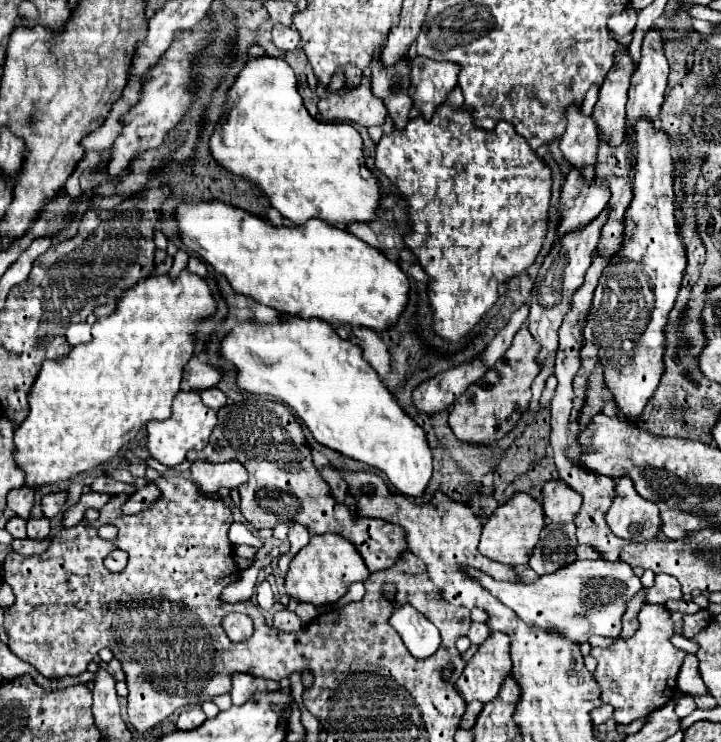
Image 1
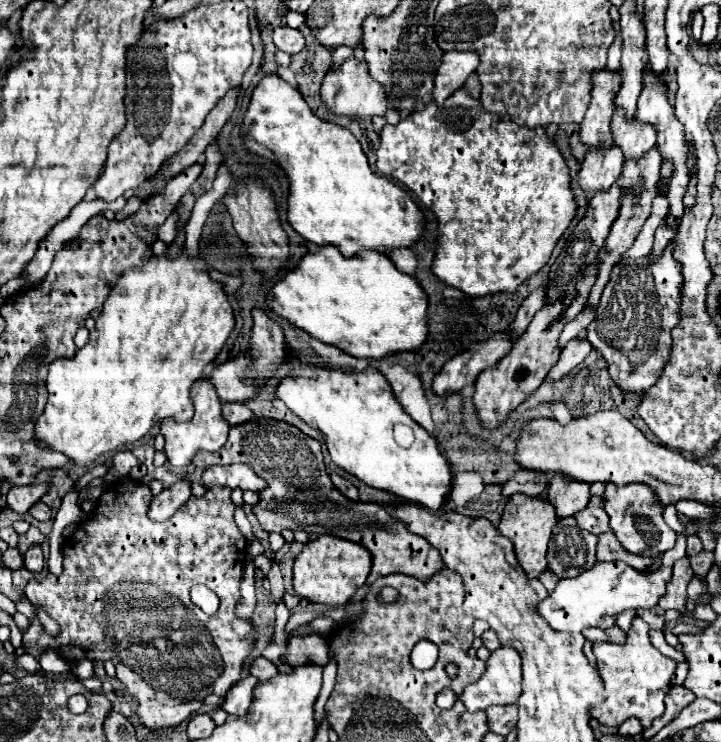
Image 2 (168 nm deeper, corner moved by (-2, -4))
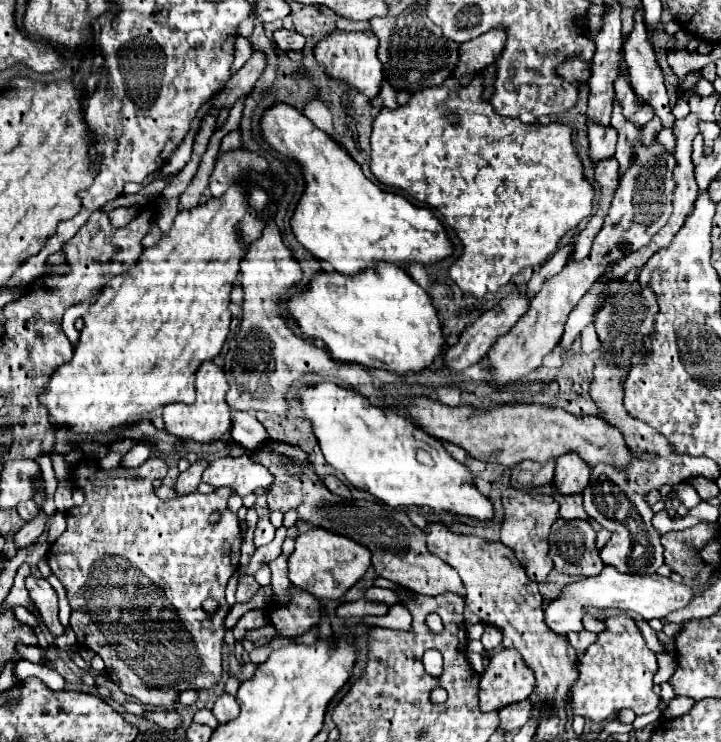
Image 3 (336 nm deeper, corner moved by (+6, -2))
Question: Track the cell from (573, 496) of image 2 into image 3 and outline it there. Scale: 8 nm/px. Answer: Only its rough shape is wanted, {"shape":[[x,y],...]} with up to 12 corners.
{"shape":[[578,454],[556,458],[554,488],[576,494],[590,482]]}

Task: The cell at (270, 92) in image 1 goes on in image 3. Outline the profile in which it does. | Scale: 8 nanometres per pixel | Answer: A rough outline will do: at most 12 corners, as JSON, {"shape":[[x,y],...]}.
{"shape":[[288,104],[262,118],[300,162],[298,242],[336,272],[454,254],[428,208],[380,190]]}

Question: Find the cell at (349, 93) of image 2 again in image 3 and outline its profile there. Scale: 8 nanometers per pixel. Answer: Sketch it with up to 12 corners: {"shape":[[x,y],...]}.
{"shape":[[332,30],[314,46],[328,76],[370,100],[382,84],[378,38]]}

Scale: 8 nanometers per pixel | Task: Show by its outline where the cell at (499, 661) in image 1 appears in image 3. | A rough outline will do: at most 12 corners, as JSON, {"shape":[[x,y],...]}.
{"shape":[[516,650],[494,654],[480,676],[480,710],[526,700],[534,674]]}

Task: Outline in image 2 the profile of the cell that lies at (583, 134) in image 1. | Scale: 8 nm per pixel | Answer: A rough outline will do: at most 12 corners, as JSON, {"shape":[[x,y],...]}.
{"shape":[[594,72],[580,124],[586,148],[610,148],[616,74]]}

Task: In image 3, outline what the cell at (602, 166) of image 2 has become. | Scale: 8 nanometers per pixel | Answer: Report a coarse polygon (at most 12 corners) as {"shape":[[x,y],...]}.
{"shape":[[588,122],[592,162],[612,158],[616,130]]}

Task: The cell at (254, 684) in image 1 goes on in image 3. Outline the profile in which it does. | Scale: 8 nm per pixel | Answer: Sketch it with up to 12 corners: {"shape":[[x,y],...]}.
{"shape":[[222,694],[214,712],[218,724],[226,724],[238,716],[234,696]]}

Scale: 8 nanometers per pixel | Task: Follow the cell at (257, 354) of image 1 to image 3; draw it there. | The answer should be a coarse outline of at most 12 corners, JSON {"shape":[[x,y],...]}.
{"shape":[[300,388],[326,462],[380,502],[492,520],[472,472],[392,408]]}

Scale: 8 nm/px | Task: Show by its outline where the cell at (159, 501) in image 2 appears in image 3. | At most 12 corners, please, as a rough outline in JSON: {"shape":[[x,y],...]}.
{"shape":[[196,460],[176,480],[180,496],[196,492],[206,460]]}

